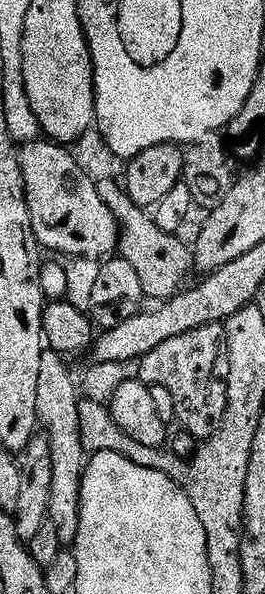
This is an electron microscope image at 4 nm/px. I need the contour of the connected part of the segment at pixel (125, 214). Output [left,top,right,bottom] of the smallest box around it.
[98,181,193,303]

